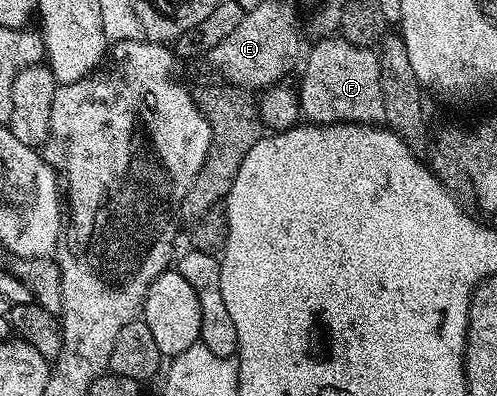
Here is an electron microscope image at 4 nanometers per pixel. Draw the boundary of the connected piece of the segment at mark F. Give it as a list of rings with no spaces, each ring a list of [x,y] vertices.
[[[321,39],[305,59],[299,87],[299,111],[313,125],[381,125],[385,122],[383,93],[379,90],[379,61],[376,50],[356,47],[346,39]]]

